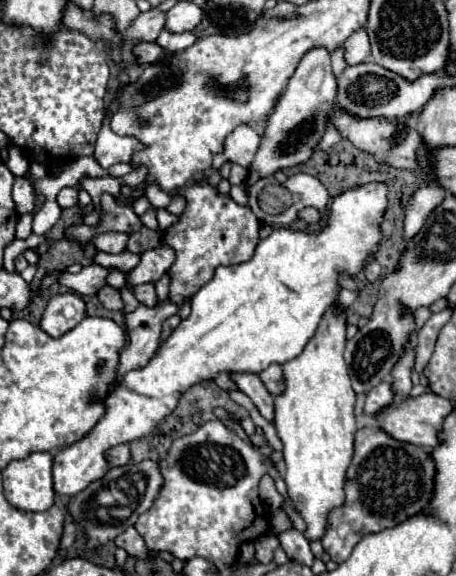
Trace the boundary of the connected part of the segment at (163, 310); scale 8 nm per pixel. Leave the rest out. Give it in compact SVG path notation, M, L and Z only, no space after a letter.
M165 299L151 311L145 311L145 305L139 303L139 307L131 313L125 313L125 325L127 325L127 335L129 335L129 345L123 349L119 367L117 367L117 379L123 377L123 373L131 369L139 369L151 359L151 355L157 351L161 343L161 323L177 315L179 307L171 299Z

